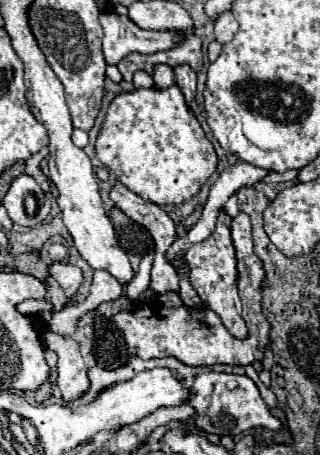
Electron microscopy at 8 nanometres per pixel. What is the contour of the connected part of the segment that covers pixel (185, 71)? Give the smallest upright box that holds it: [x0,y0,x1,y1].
[175,65,197,105]

